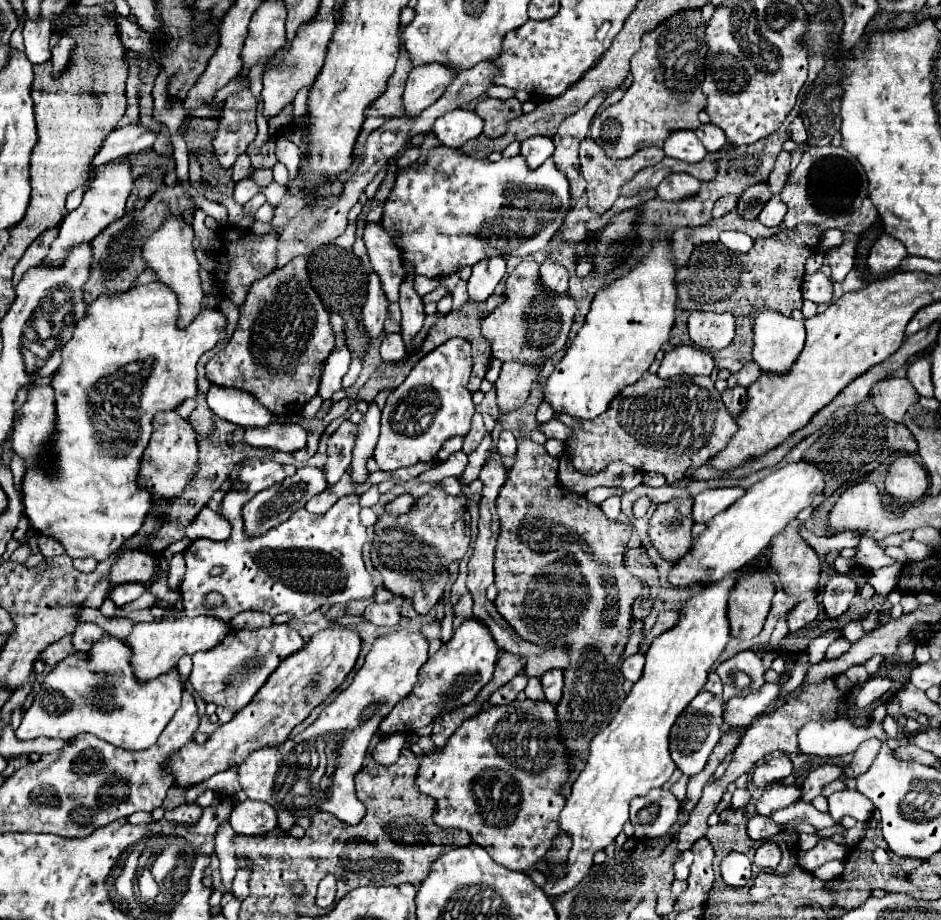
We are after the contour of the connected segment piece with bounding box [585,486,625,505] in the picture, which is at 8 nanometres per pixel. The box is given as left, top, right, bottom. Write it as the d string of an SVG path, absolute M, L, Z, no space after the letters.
M600 486L589 490L585 496L589 502L600 505L606 498L611 496L622 496L624 493L625 491L618 487L609 488Z

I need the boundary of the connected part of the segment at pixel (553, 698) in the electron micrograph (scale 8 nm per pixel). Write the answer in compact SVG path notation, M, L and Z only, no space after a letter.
M550 670L542 676L542 688L546 694L546 700L556 704L562 698L562 688L564 688L564 672L562 670Z

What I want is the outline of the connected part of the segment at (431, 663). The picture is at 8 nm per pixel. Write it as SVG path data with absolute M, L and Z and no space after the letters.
M476 618L464 620L450 638L448 644L444 644L428 662L422 666L422 672L418 676L418 684L414 686L412 694L404 700L400 700L392 712L382 720L380 732L382 734L394 734L394 732L410 732L416 728L422 728L430 724L442 710L452 710L462 704L468 704L476 698L482 686L486 686L492 678L494 664L498 660L498 644L494 644L494 638L490 636L490 630Z

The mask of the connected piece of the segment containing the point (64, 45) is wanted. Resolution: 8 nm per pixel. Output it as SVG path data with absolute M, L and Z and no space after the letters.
M54 34L50 40L50 50L52 50L52 64L54 64L54 76L58 76L66 64L68 64L68 56L70 50L74 48L74 40L70 36L64 34Z

